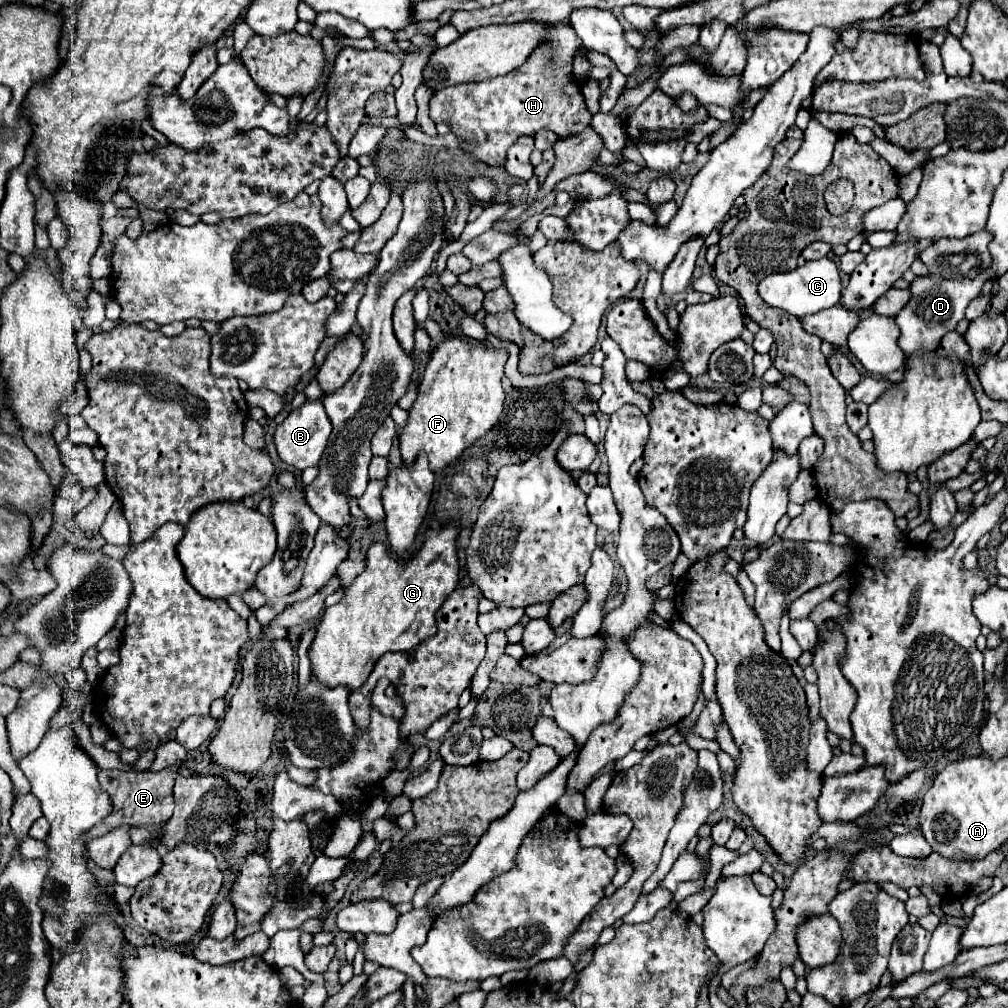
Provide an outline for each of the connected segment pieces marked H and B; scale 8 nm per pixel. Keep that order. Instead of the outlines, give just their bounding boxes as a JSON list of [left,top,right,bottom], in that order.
[[430,23,592,165],[274,401,332,471]]

